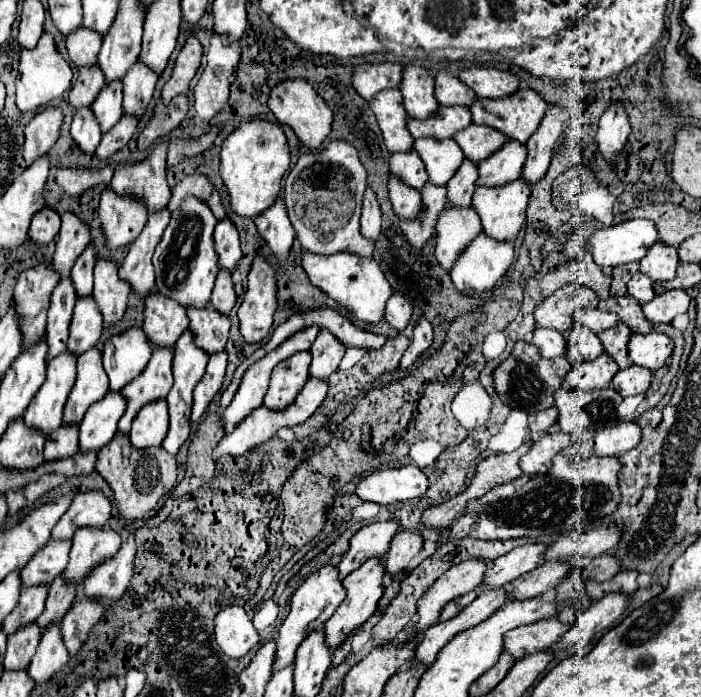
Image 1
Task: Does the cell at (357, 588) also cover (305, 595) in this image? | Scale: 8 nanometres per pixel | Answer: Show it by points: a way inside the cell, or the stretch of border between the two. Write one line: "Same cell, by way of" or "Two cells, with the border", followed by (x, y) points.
Two cells, with the border (322, 628), (334, 615), (338, 606), (342, 604), (346, 597), (347, 590), (343, 585), (343, 579)

